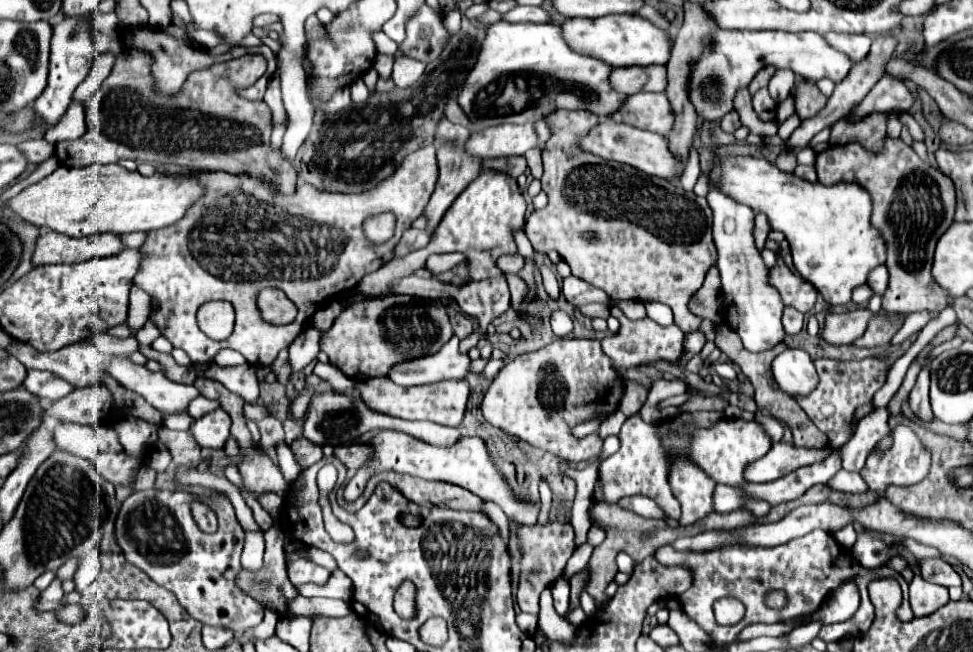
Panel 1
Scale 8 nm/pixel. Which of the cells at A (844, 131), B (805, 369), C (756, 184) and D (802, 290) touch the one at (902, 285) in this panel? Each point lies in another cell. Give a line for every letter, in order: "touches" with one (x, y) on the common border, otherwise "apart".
A: touches (861, 144)
B: apart
C: touches (870, 210)
D: apart

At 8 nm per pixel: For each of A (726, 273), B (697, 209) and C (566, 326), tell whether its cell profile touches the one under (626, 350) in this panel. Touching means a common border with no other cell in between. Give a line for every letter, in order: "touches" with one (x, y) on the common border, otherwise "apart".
A: apart
B: touches (679, 328)
C: apart

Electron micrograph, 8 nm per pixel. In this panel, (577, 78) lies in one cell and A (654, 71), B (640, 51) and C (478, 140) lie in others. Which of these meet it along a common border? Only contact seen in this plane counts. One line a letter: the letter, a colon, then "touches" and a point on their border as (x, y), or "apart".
A: touches (614, 88)
B: touches (580, 52)
C: touches (506, 123)

